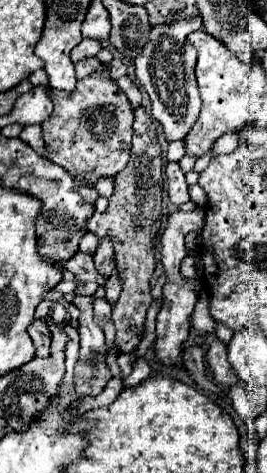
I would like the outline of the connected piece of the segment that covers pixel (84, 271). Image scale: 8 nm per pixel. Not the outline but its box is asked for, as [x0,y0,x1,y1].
[61,252,105,286]

